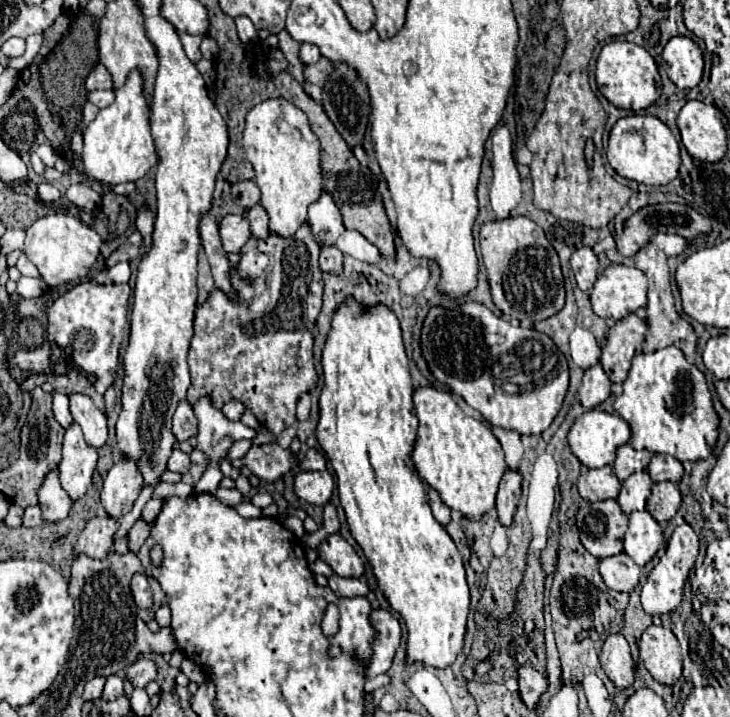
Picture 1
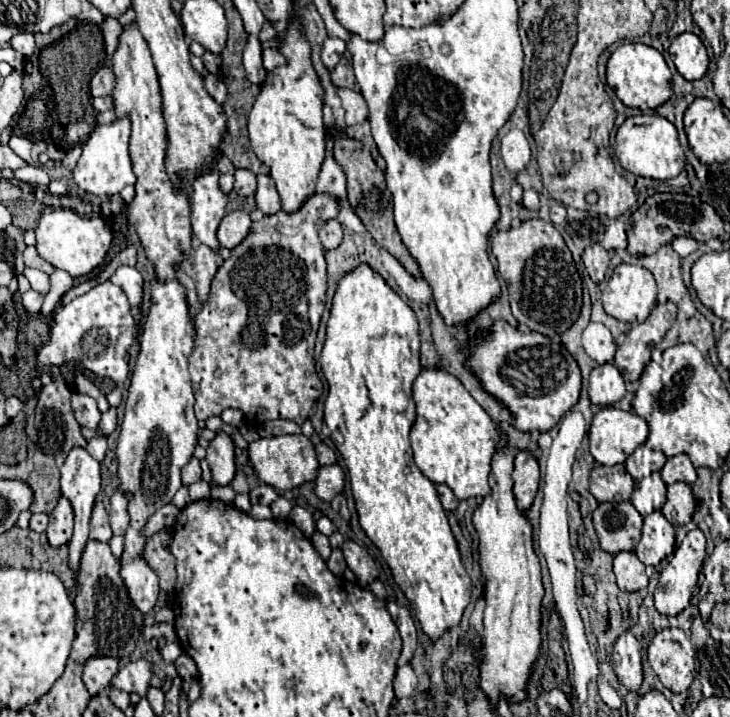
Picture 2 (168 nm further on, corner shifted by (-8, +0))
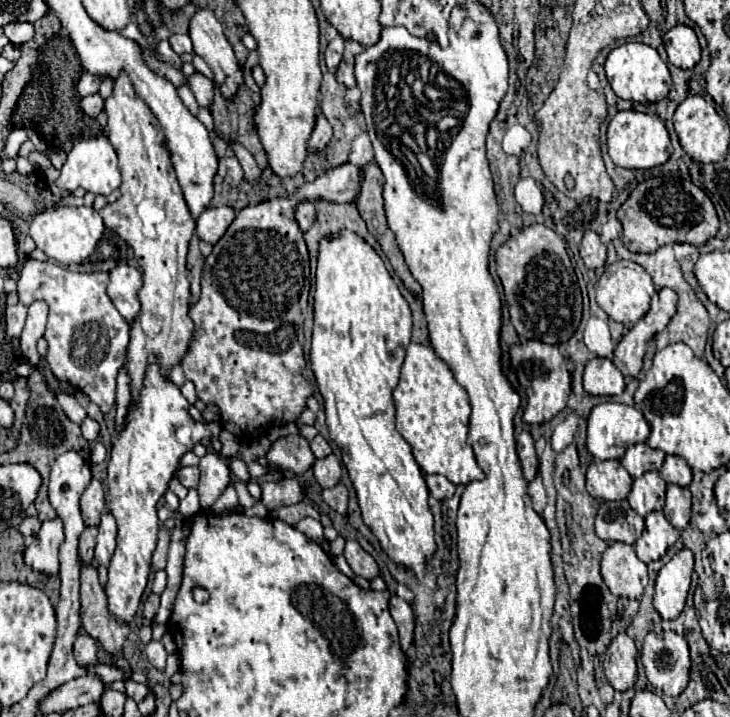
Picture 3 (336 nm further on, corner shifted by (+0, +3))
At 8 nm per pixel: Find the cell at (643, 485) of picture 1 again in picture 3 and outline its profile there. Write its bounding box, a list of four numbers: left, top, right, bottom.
[628,472,666,516]

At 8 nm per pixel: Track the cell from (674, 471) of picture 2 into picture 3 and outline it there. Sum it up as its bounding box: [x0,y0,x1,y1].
[660,456,692,486]

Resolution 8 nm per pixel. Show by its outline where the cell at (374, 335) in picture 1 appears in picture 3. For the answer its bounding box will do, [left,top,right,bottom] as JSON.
[310,232,436,578]

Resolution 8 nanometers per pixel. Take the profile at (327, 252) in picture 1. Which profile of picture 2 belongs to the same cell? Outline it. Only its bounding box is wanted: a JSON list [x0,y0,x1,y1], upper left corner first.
[320,219,342,249]

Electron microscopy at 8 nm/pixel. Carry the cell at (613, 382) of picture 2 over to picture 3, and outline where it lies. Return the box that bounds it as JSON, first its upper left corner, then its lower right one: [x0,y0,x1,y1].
[584,358,624,396]

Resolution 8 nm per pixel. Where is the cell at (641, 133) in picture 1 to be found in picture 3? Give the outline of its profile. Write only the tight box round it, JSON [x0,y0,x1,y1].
[608,110,672,168]

